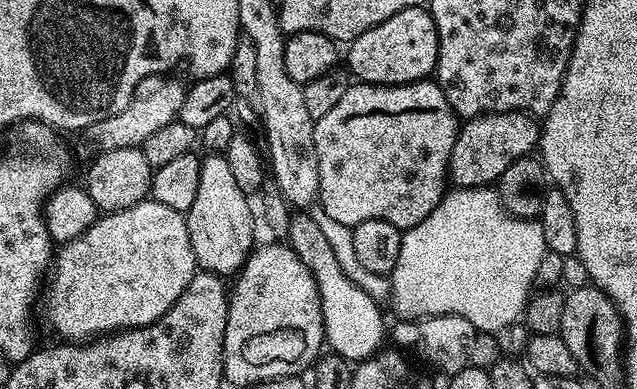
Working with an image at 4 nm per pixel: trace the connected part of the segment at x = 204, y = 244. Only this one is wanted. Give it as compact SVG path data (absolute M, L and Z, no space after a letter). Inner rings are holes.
M209 154L202 159L199 190L195 193L191 210L184 213L191 238L191 250L200 271L214 272L222 278L240 273L255 247L252 236L255 208L251 202L249 205L249 200L246 192L235 186L235 177L231 175L231 166L224 154Z

